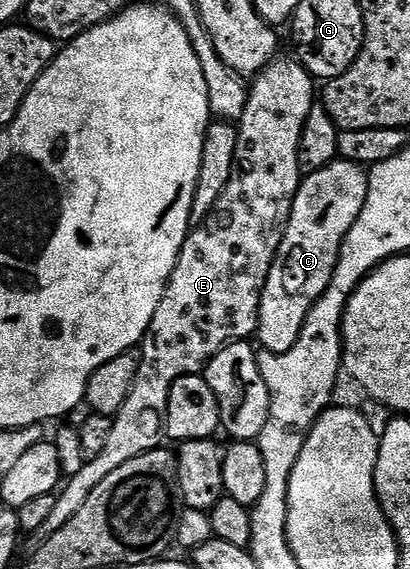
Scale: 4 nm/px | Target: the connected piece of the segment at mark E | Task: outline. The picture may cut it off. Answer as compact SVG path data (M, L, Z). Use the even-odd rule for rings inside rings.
M282 60L271 61L253 78L249 86L250 94L244 107L244 115L236 122L238 142L228 187L218 196L214 210L203 221L197 222L186 236L168 287L164 291L164 299L160 299L160 307L156 307L156 315L152 315L152 323L140 342L142 362L132 391L128 399L124 399L124 407L120 407L118 416L114 418L112 435L104 451L89 458L86 465L80 467L80 471L76 471L76 475L69 477L61 486L48 519L44 519L44 527L40 527L32 535L35 542L47 541L53 533L60 531L60 527L64 527L64 523L68 523L68 519L72 519L72 515L76 515L76 511L84 507L84 499L88 499L88 495L92 495L92 491L96 491L96 487L100 487L100 483L104 483L104 479L108 479L112 471L124 467L124 463L128 463L128 459L136 459L136 455L144 455L149 449L159 448L158 436L161 438L164 433L168 395L176 379L201 374L206 364L226 345L246 341L257 334L262 292L286 234L294 196L298 193L300 184L298 148L304 119L308 119L308 111L312 111L316 103L315 78L310 76L301 61Z

